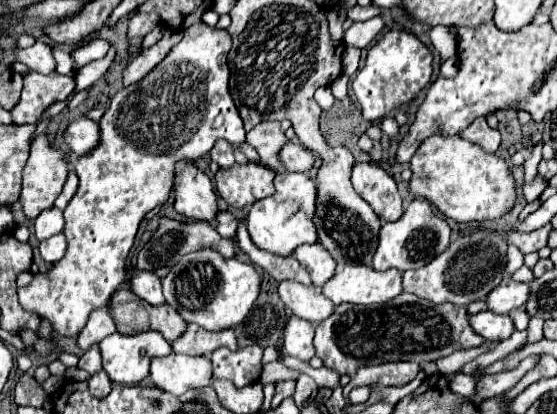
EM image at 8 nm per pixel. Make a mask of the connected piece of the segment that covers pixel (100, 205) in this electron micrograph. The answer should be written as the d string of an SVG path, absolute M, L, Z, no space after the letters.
M204 22L188 26L184 30L184 38L144 80L122 88L112 98L110 108L100 120L100 144L86 156L72 160L80 186L64 210L64 236L68 240L66 254L54 262L48 272L32 274L32 282L18 288L20 306L26 312L36 312L40 320L50 322L52 340L58 336L76 336L76 332L80 332L80 328L84 328L88 322L90 312L104 308L110 296L124 284L126 258L134 244L138 226L156 204L164 204L168 200L174 164L184 158L198 160L216 144L216 140L228 140L234 146L244 142L244 124L228 88L230 48L232 38L226 30L208 26Z

